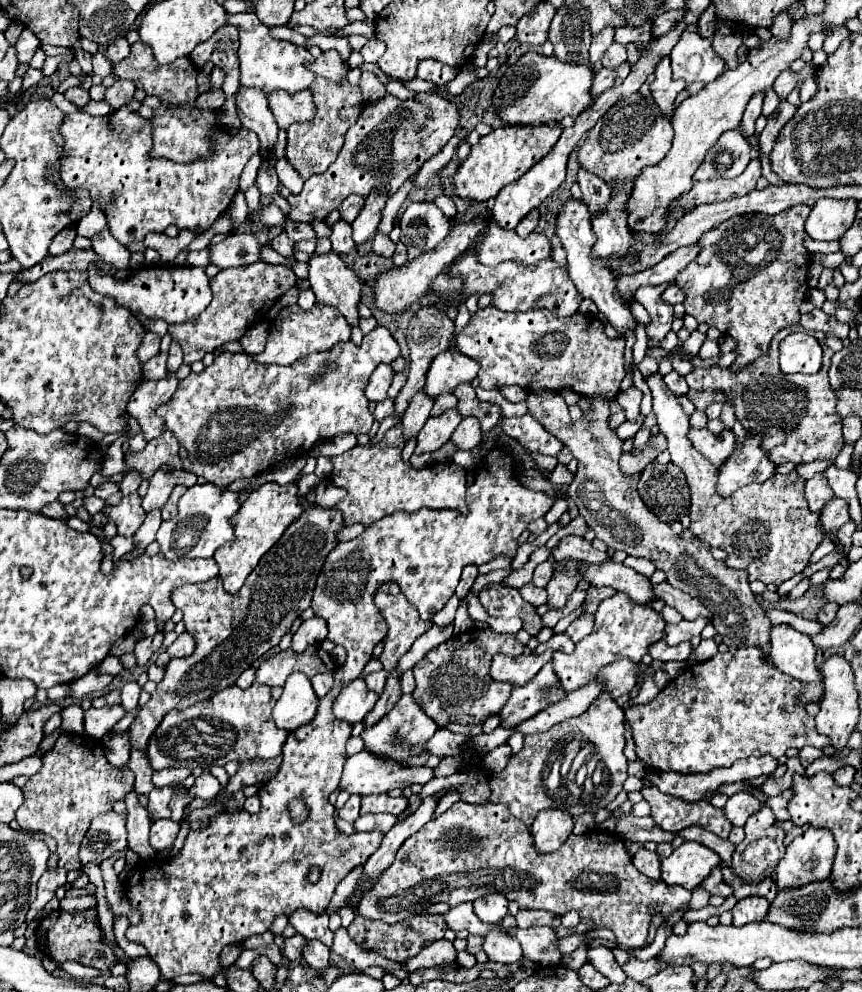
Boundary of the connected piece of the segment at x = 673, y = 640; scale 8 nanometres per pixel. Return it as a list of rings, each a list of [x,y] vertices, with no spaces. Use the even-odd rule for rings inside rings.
[[[693,619],[693,621],[681,621],[677,625],[667,625],[665,627],[665,641],[669,645],[679,645],[683,641],[691,641],[695,635],[701,635],[705,625],[707,625],[707,621],[703,621],[703,619]]]

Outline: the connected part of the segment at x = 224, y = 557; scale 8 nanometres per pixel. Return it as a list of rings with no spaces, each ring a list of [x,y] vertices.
[[[265,483],[263,487],[249,493],[239,513],[233,517],[235,539],[231,543],[221,545],[213,555],[213,559],[219,565],[219,577],[223,579],[223,589],[227,589],[227,593],[233,595],[243,587],[245,579],[257,567],[259,559],[279,541],[283,531],[299,517],[299,513],[303,513],[303,509],[297,497],[295,483],[287,483],[287,485]]]

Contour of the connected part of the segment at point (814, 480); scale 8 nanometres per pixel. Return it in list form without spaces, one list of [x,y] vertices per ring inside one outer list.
[[[823,473],[813,475],[805,481],[805,499],[809,503],[811,511],[821,511],[821,507],[833,497],[833,491],[827,483],[827,477]]]

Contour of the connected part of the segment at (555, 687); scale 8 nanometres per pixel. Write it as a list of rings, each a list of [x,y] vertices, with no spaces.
[[[547,663],[527,685],[513,687],[507,705],[501,709],[501,725],[513,727],[531,719],[547,705],[563,699],[563,689],[559,689],[559,681],[553,675],[551,663]]]

